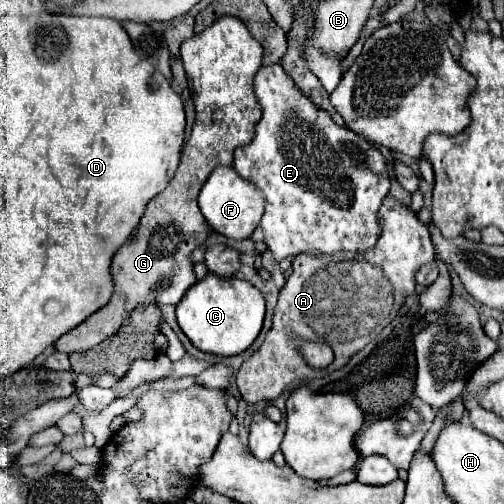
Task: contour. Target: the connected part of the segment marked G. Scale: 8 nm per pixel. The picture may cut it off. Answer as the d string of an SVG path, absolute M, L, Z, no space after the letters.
M228 16L216 20L206 32L184 40L180 46L180 58L196 106L196 122L188 142L184 144L176 176L164 192L148 202L138 228L114 256L114 294L110 302L80 326L64 334L56 342L58 352L72 354L100 344L114 336L138 306L146 306L148 302L178 304L184 292L196 282L194 262L190 256L212 234L212 228L196 204L196 196L210 172L216 166L230 166L234 150L250 144L254 138L254 126L262 116L262 108L252 82L262 66L262 46L250 36L250 32L246 32L246 26L240 20Z

